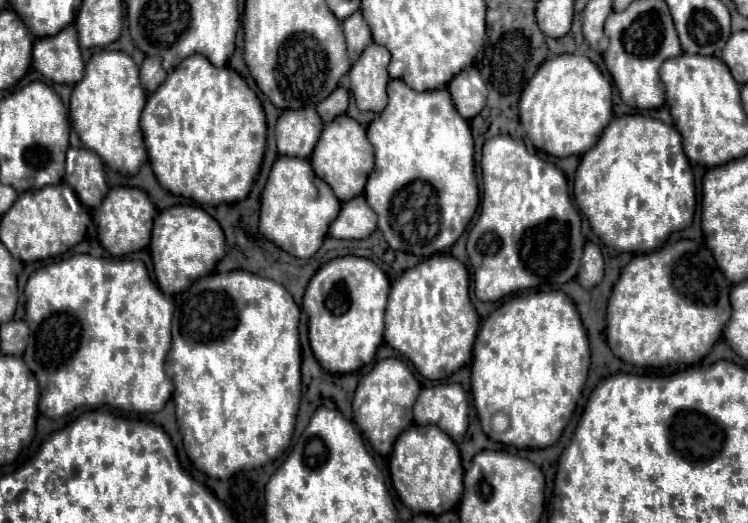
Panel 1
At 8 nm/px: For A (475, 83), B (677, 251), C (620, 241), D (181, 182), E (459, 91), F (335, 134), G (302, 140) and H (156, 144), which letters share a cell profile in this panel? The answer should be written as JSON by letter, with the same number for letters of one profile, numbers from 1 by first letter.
{"A":1,"B":2,"C":3,"D":4,"E":1,"F":5,"G":6,"H":4}

